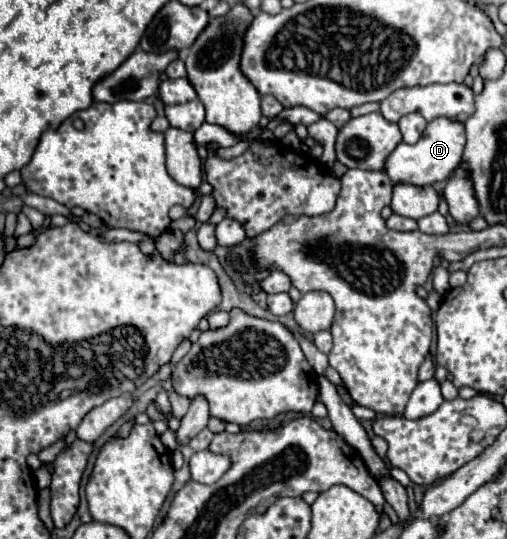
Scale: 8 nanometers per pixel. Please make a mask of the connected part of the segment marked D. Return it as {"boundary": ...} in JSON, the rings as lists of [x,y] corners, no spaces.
{"boundary":[[[435,118],[427,124],[423,136],[417,144],[397,144],[397,148],[391,152],[391,156],[385,162],[385,174],[391,178],[391,182],[407,182],[415,186],[429,186],[439,180],[447,180],[455,168],[461,164],[461,154],[465,146],[465,126],[463,122],[457,122],[453,118]]]}

